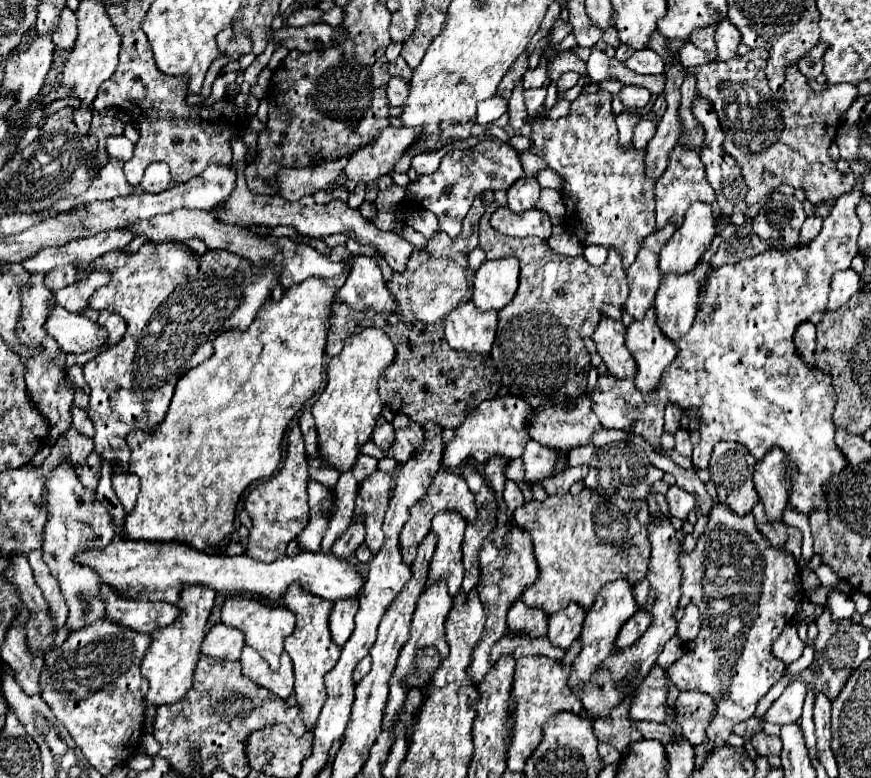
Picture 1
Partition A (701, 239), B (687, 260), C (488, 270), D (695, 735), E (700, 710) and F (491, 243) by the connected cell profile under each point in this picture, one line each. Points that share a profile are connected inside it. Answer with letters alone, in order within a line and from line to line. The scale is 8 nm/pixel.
A B
C
D E
F

